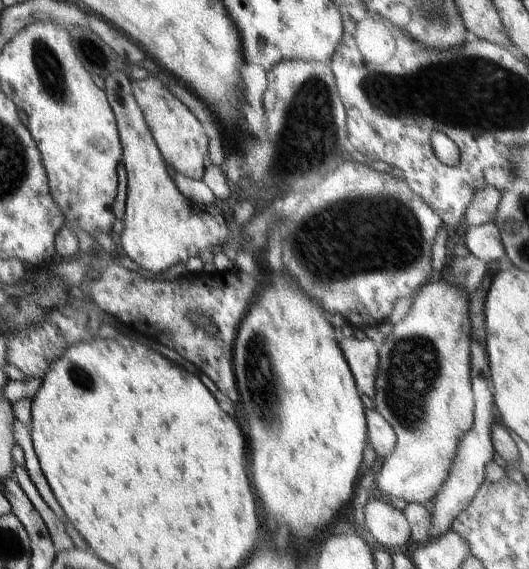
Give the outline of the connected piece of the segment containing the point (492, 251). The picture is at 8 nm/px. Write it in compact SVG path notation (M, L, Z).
M494 221L483 225L466 227L465 245L482 262L502 262L506 260L506 251Z

